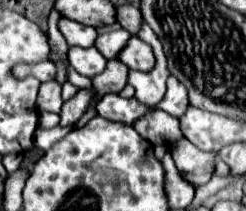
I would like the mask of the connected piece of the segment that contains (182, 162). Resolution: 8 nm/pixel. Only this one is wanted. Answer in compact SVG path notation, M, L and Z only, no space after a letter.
M186 138L178 140L170 152L176 162L178 172L186 178L186 182L190 182L192 186L198 188L210 180L210 176L214 172L214 156L216 154L206 154L206 152L198 150Z

